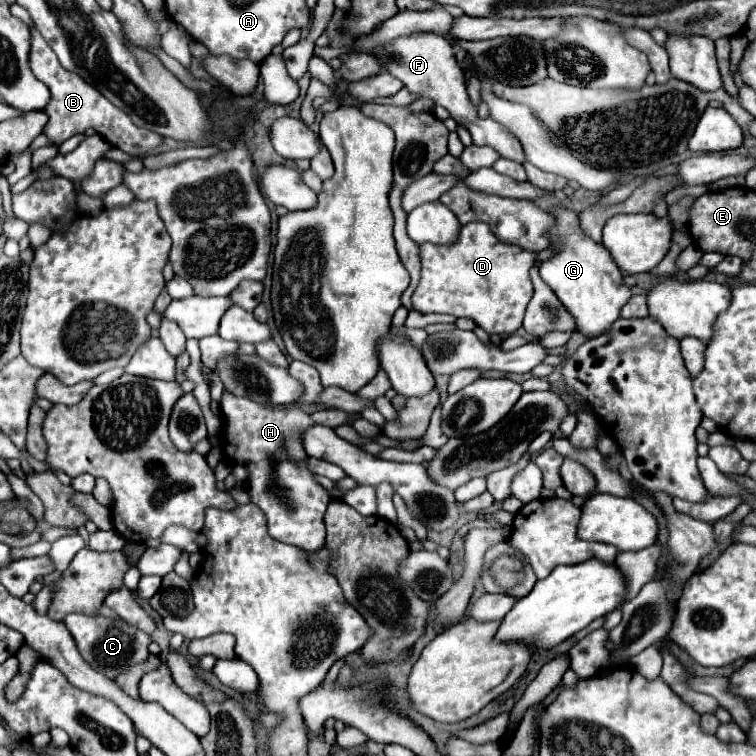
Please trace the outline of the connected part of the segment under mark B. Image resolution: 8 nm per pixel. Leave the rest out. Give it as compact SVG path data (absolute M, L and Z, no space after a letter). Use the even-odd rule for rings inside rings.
M32 28L32 48L30 48L30 68L34 76L44 82L50 90L50 102L46 104L44 112L48 114L48 122L42 130L42 134L48 136L54 144L62 144L74 134L84 134L88 128L94 128L110 146L120 148L122 152L130 156L142 156L148 150L154 150L162 144L162 136L150 132L150 130L138 130L138 126L132 124L132 120L116 108L112 102L108 102L98 90L94 90L86 80L78 78L78 74L70 74L70 70L62 68L56 54L50 50L48 42L38 34L36 28Z

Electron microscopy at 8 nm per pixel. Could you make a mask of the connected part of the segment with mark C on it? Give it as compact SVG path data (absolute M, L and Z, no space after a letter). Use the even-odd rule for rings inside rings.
M68 614L64 618L66 628L70 630L82 658L96 668L98 672L106 674L108 678L116 678L120 672L128 670L132 664L144 662L148 658L148 644L150 636L146 632L140 632L138 628L130 626L128 622L120 618L108 618L108 616L84 616L84 614Z

